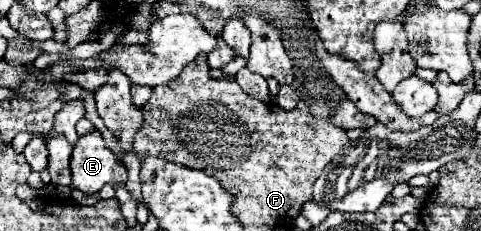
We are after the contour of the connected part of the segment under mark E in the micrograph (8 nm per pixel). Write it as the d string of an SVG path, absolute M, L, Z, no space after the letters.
M92 131L76 141L70 159L70 169L70 189L78 189L88 195L98 193L106 183L124 185L128 177L122 159L118 159L106 147L100 131Z

